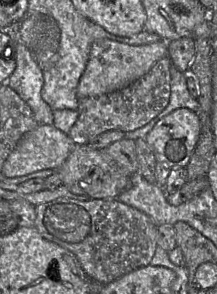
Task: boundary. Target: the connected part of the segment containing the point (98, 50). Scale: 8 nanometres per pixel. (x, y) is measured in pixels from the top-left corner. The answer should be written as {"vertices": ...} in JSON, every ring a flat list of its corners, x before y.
{"vertices":[[110,39,96,40,78,87,78,99,95,97,123,89,145,75,152,66,168,56,167,42,163,39,147,45,128,45]]}

